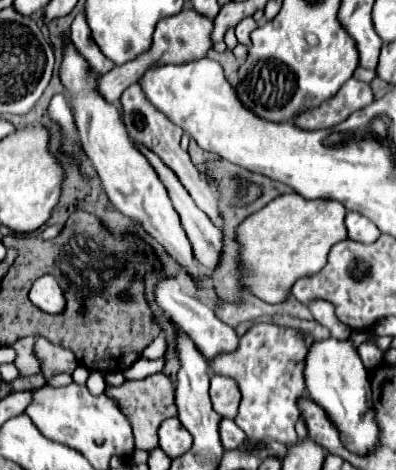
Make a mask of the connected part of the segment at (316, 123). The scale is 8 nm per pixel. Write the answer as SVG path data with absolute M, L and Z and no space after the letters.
M354 76L340 88L340 92L328 100L324 100L318 108L310 108L308 112L300 112L300 116L292 118L292 124L296 124L302 130L320 130L320 128L332 128L340 122L344 122L352 112L372 104L374 94L370 84L356 80Z

